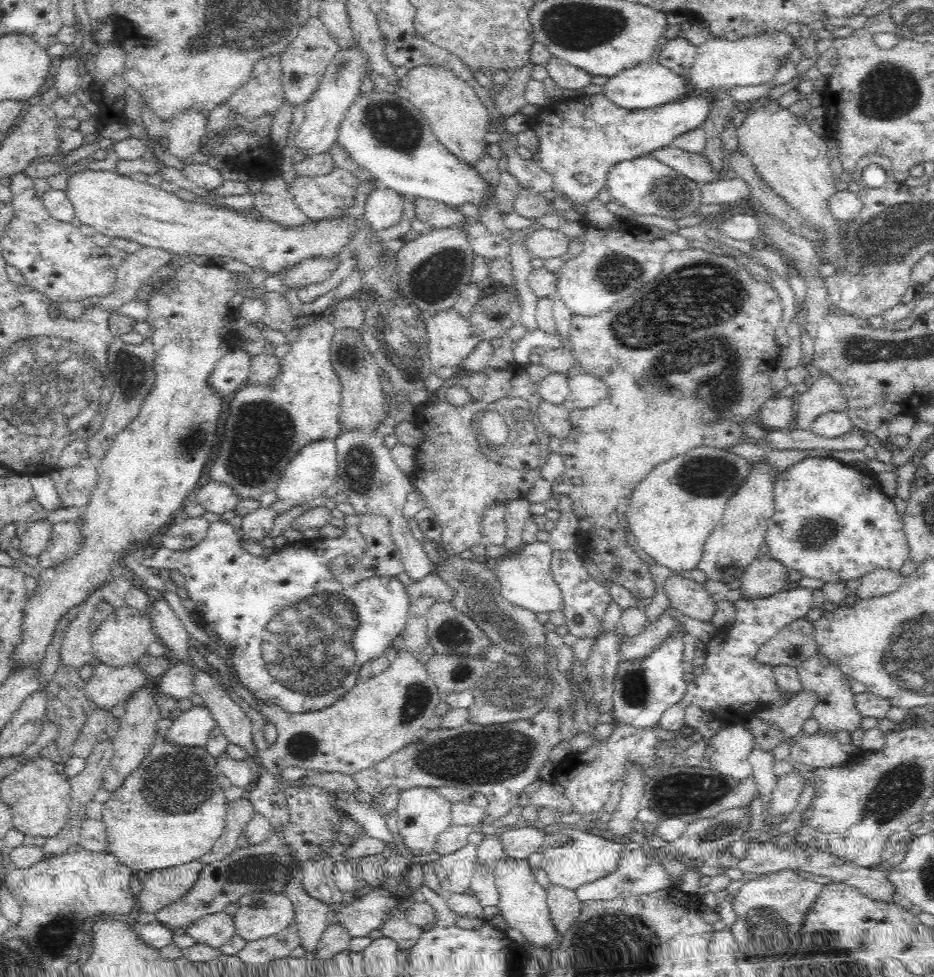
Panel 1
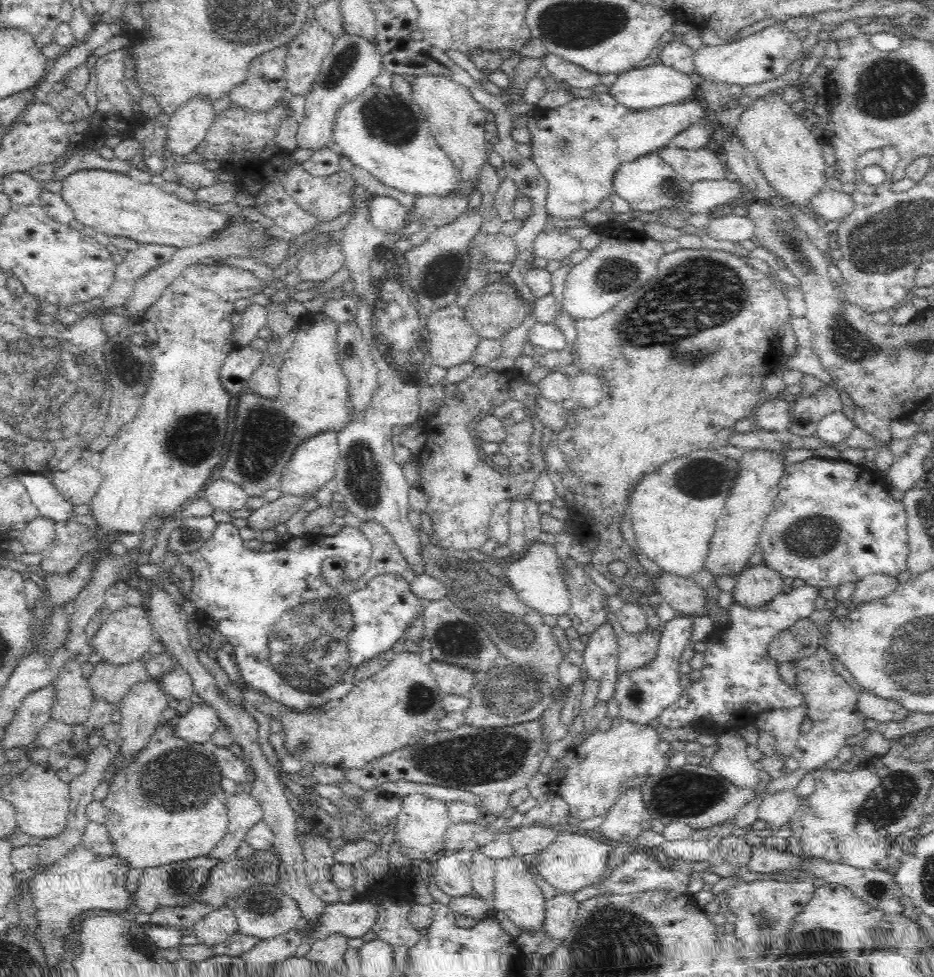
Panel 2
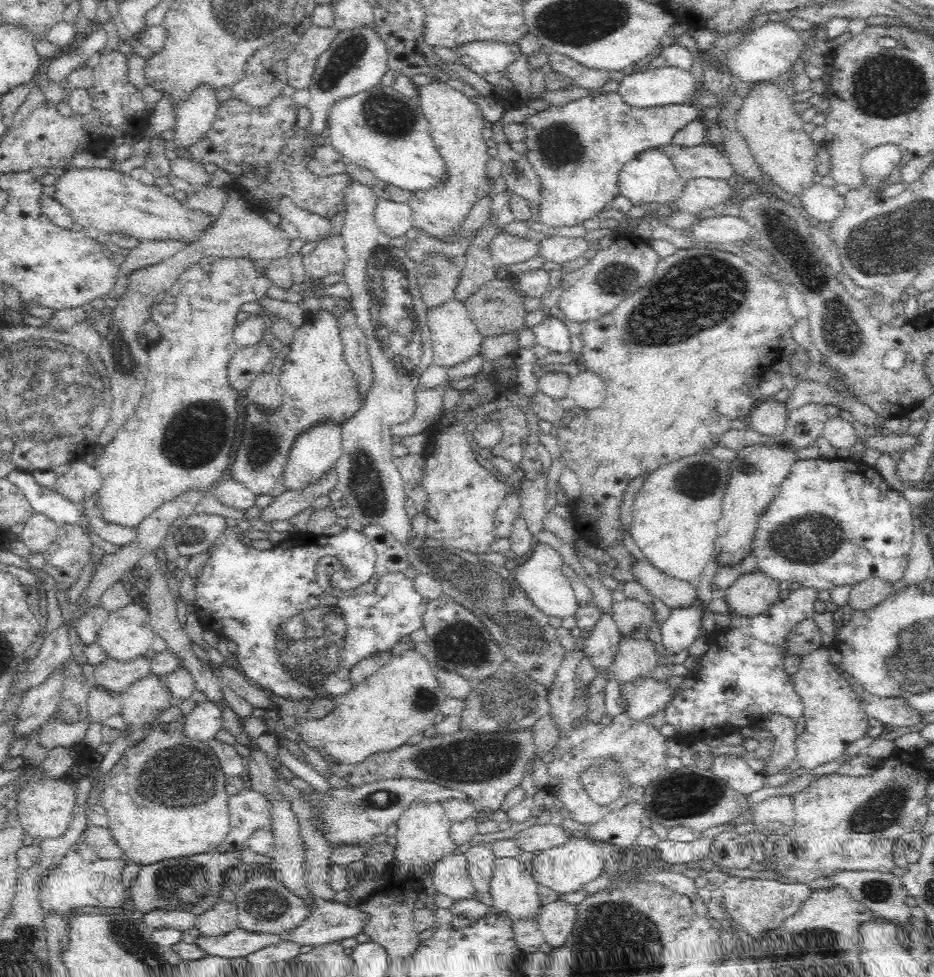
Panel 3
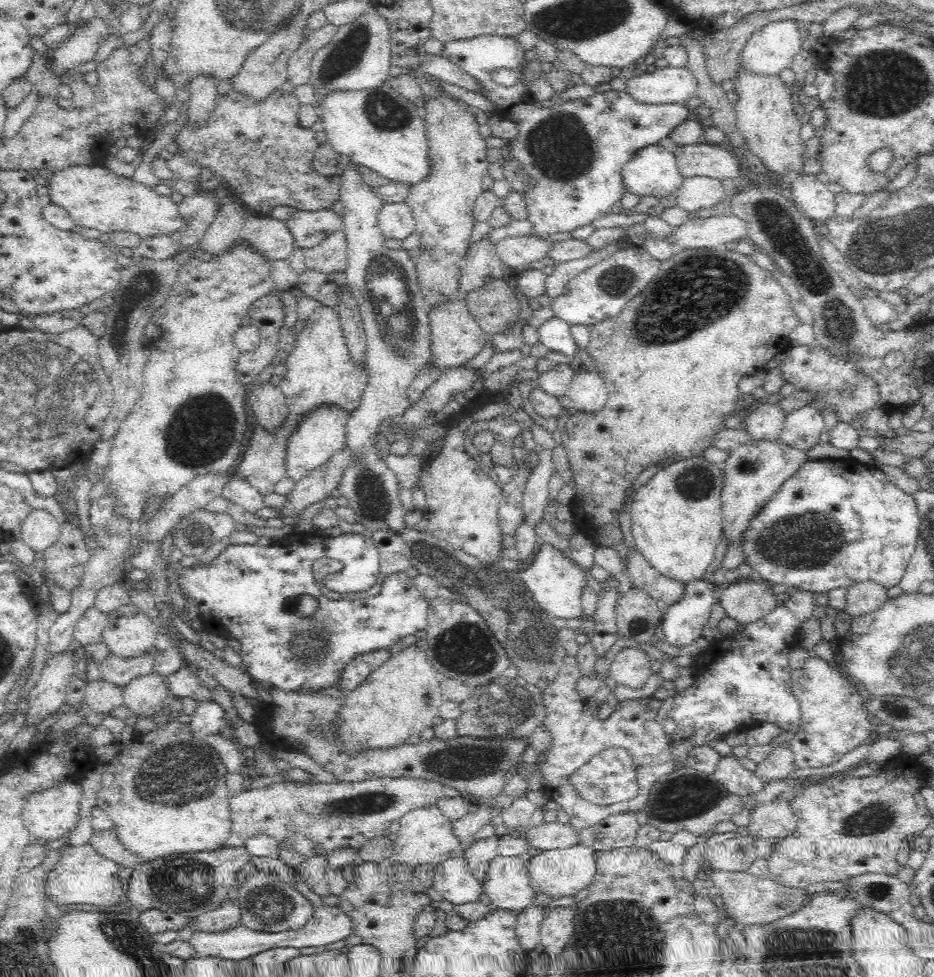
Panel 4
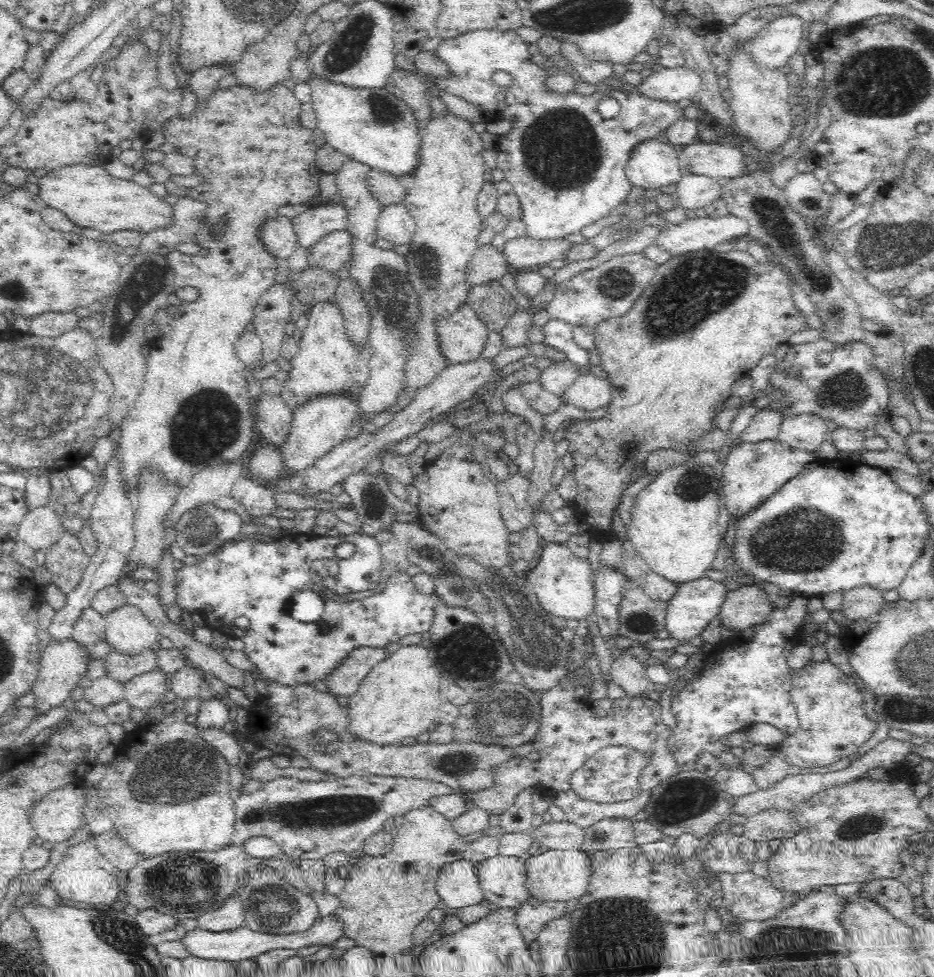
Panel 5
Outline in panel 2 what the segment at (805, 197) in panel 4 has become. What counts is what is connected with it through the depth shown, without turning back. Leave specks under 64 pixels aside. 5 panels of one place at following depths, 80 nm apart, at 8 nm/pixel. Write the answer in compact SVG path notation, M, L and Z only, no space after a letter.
M824 188L810 198L811 215L826 221L841 220L852 212L852 195Z

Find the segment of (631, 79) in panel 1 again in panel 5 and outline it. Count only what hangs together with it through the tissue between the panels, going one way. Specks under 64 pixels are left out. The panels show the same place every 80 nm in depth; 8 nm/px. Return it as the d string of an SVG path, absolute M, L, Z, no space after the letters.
M687 67L681 69L650 69L640 83L639 93L652 100L677 103L679 100L697 97L701 85L701 76L696 70Z

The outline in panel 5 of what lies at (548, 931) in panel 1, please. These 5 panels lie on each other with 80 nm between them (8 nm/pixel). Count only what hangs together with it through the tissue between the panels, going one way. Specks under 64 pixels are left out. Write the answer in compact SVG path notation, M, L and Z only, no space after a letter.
M499 853L476 866L475 874L483 897L500 908L520 907L528 900L524 887L525 857L510 857Z

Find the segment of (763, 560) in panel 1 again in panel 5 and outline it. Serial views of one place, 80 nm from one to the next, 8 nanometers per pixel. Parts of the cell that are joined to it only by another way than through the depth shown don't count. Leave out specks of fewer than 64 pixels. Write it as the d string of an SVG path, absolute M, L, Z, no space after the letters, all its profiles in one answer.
M753 584L734 591L728 590L719 612L720 624L735 635L762 624L773 610L769 599L773 598Z

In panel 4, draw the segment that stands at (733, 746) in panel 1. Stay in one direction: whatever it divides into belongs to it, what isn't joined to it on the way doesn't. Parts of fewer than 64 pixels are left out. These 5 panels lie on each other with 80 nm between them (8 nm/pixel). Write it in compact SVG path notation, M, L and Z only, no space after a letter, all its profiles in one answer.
M722 757L713 775L718 784L737 797L760 792L765 785L754 771L745 769L733 757Z

